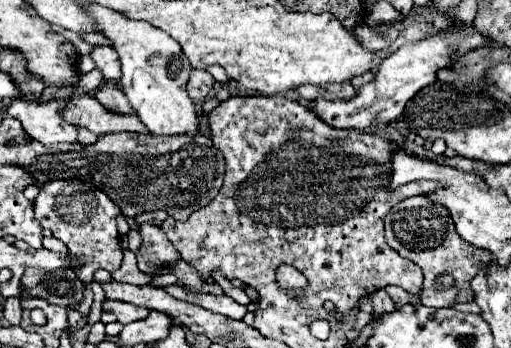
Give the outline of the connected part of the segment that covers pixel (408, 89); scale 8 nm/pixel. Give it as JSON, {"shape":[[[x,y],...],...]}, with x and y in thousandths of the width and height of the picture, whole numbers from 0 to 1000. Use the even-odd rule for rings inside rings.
{"shape":[[[892,72],[873,95],[853,95],[826,118],[791,124],[775,152],[744,175],[732,233],[705,250],[705,267],[689,290],[638,290],[622,284],[614,302],[618,330],[650,365],[661,371],[712,371],[712,365],[751,365],[771,348],[795,307],[795,296],[834,244],[853,233],[853,210],[869,193],[881,193],[885,175],[904,158],[943,141],[959,124],[928,72]]]}

